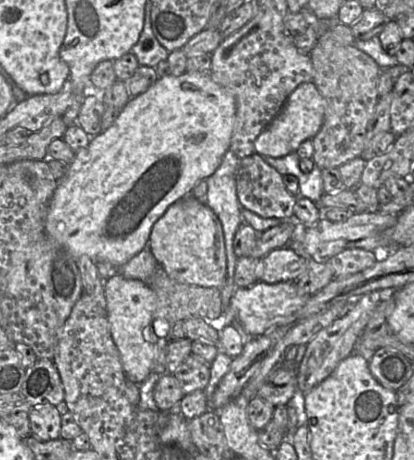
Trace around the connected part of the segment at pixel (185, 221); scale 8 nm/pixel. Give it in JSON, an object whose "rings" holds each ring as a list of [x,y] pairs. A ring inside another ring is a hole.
{"rings":[[[193,193],[172,204],[154,223],[148,246],[159,266],[175,281],[219,289],[223,286],[227,257],[222,224],[213,210]]]}

